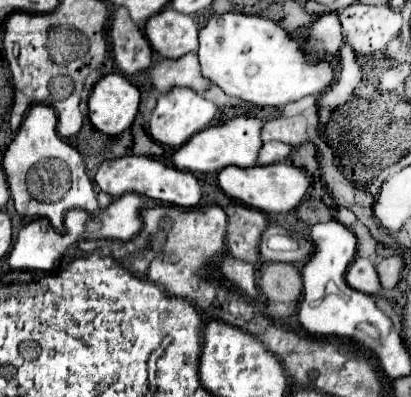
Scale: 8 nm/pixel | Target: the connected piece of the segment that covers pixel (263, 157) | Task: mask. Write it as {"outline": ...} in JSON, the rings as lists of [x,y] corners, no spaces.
{"outline":[[[266,142],[262,144],[262,150],[258,154],[258,164],[266,166],[266,164],[276,164],[276,162],[286,162],[290,152],[292,148],[284,142]]]}

